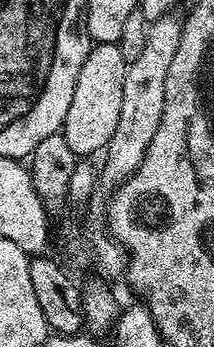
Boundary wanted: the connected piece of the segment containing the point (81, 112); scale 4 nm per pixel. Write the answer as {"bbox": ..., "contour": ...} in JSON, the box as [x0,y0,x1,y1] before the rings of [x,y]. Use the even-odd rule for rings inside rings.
{"bbox":[62,43,126,156],"contour":[[[97,43],[86,57],[86,61],[82,61],[82,71],[78,73],[78,81],[74,85],[74,97],[70,100],[70,109],[66,109],[66,121],[62,128],[66,145],[74,149],[76,156],[95,156],[95,151],[103,152],[114,137],[114,129],[118,129],[118,112],[122,109],[122,81],[125,70],[126,64],[119,43]]]}

